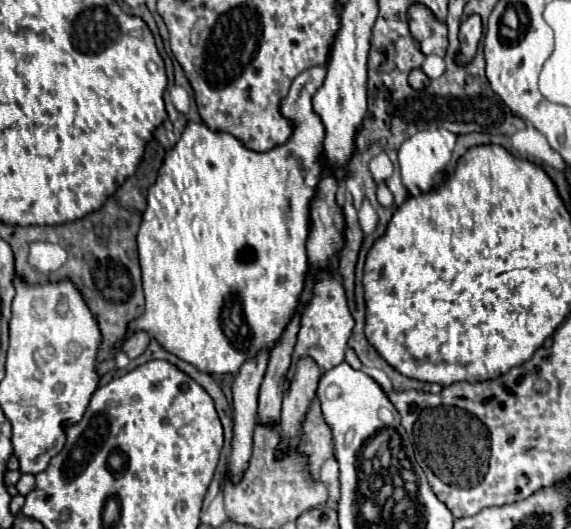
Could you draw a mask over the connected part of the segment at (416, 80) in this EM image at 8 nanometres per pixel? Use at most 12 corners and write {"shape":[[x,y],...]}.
{"shape":[[421,69],[409,73],[409,85],[413,89],[425,89],[429,77]]}

